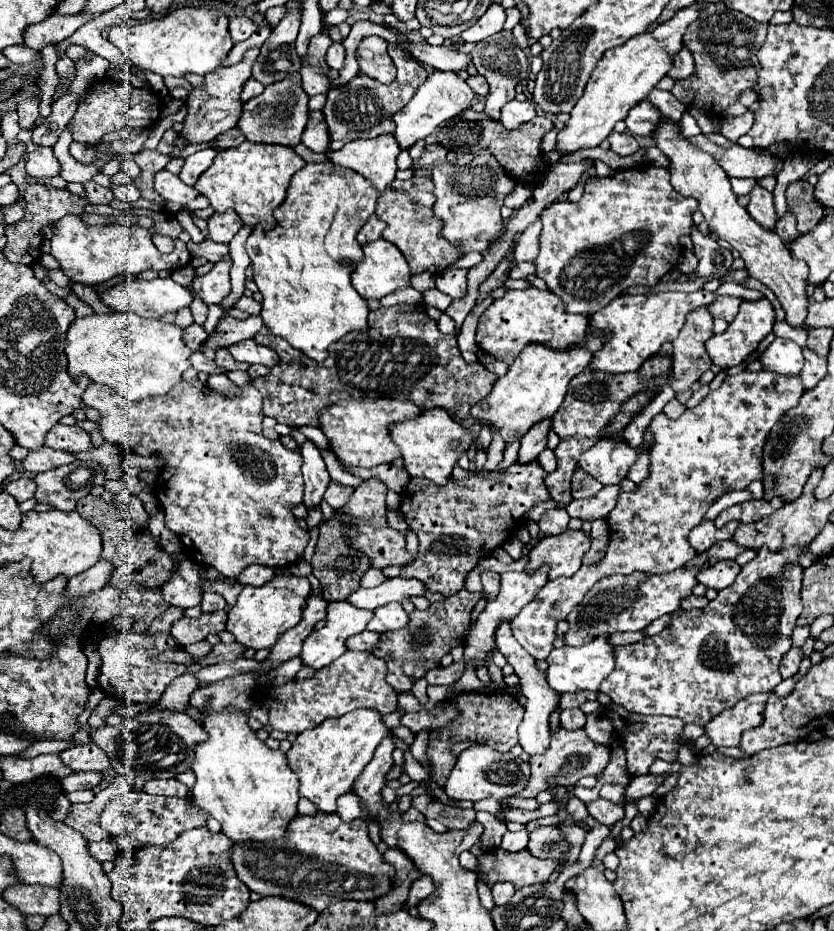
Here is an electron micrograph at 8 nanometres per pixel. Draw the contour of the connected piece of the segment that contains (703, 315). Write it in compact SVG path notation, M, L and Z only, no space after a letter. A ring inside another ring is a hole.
M701 306L699 310L693 310L687 316L687 324L683 326L679 338L673 342L673 388L675 392L685 392L691 388L691 384L695 380L699 380L699 376L711 368L711 358L705 350L705 342L713 336L711 334L713 328L713 316L707 312L707 306Z

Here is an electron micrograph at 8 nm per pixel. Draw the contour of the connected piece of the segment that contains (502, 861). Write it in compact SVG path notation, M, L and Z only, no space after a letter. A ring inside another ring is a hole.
M489 848L477 858L477 876L493 888L497 882L511 882L517 890L531 884L545 884L557 870L557 860L535 858L527 848L521 852L507 852L503 848Z

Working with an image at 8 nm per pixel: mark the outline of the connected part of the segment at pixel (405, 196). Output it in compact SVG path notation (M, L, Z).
M413 176L411 180L393 180L379 196L377 200L377 218L387 222L387 228L383 232L383 238L395 244L403 256L409 262L409 268L413 274L421 272L433 272L439 274L445 270L445 266L459 260L459 254L455 254L455 246L451 246L445 238L439 236L439 220L433 216L433 182L429 176Z

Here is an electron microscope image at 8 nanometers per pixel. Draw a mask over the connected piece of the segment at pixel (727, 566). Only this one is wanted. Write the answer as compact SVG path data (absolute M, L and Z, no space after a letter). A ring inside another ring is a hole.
M721 560L721 562L701 570L699 572L699 582L705 584L707 588L723 590L725 586L731 586L735 582L739 572L741 572L741 566L735 560Z

